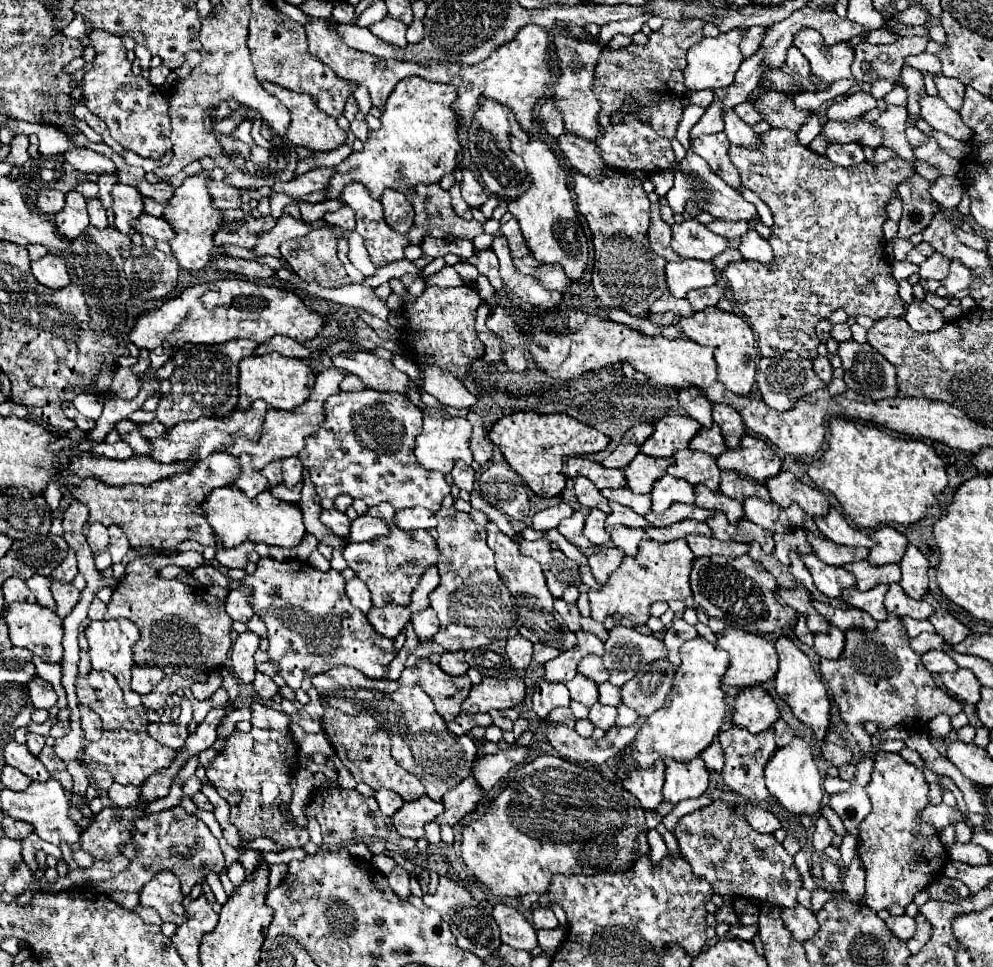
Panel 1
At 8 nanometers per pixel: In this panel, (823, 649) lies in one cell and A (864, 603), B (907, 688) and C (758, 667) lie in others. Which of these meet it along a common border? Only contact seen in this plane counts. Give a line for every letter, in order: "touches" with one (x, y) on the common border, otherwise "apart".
A: apart
B: touches (841, 651)
C: apart

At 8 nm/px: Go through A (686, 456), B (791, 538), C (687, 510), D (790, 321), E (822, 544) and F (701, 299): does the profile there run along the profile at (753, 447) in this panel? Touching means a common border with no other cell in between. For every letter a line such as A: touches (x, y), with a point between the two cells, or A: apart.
A: touches (717, 464)
B: apart
C: apart
D: apart
E: apart
F: apart

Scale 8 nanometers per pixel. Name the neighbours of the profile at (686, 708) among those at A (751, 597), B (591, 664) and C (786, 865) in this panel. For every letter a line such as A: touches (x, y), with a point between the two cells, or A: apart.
A: apart
B: apart
C: apart

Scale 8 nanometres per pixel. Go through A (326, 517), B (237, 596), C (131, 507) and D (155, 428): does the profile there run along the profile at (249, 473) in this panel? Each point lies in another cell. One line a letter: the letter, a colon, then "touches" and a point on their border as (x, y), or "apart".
A: apart
B: apart
C: touches (240, 470)
D: apart

